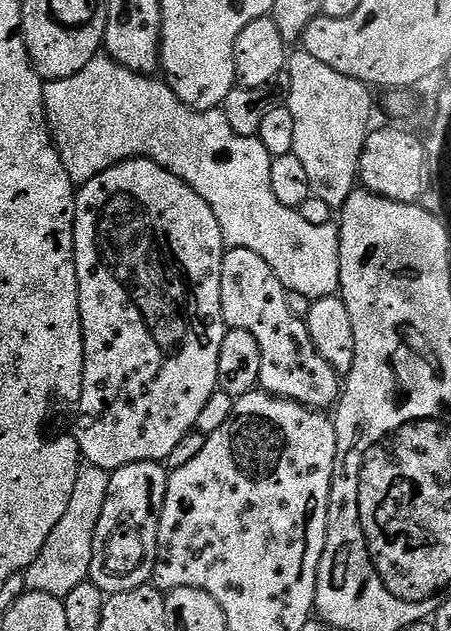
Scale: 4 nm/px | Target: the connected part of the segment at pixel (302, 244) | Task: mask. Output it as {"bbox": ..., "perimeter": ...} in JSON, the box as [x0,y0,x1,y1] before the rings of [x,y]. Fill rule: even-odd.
{"bbox":[44,55,340,301],"perimeter":[[[98,55],[94,59],[90,59],[90,63],[86,63],[86,67],[82,67],[82,71],[78,71],[78,75],[70,75],[66,79],[58,79],[45,84],[44,114],[48,116],[48,130],[52,132],[52,142],[56,145],[58,155],[62,159],[62,167],[66,167],[66,175],[70,175],[72,184],[77,187],[84,185],[90,179],[94,179],[94,175],[102,175],[102,171],[135,157],[150,159],[161,165],[163,169],[168,169],[174,175],[178,175],[178,179],[182,179],[191,189],[198,191],[198,195],[202,195],[202,199],[206,199],[206,203],[210,203],[210,211],[214,211],[214,219],[218,219],[218,227],[222,227],[222,239],[228,249],[245,249],[262,255],[262,259],[266,259],[266,263],[270,263],[270,271],[274,271],[274,275],[278,275],[278,279],[290,293],[306,295],[311,301],[337,296],[340,292],[339,228],[335,224],[317,227],[315,223],[302,219],[299,209],[282,207],[282,203],[278,203],[277,197],[274,196],[274,190],[270,187],[270,167],[273,158],[270,151],[266,151],[266,147],[260,142],[259,137],[243,137],[235,133],[230,127],[230,123],[226,123],[223,108],[193,111],[190,106],[180,102],[178,95],[174,95],[174,91],[168,86],[167,81],[163,79],[155,81],[156,79],[152,75],[136,73],[133,69],[118,64],[110,56]]]}

